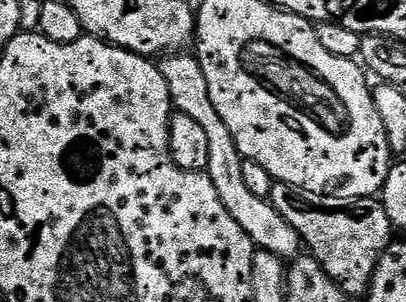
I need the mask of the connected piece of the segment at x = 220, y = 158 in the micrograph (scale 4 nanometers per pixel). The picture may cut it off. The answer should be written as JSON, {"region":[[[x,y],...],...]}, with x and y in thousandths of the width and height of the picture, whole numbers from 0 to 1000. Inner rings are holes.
{"region":[[[431,172],[404,189],[389,209],[389,225],[406,252],[406,278],[416,278],[424,354],[443,377],[475,384],[475,397],[485,397],[485,411],[495,411],[515,447],[515,543],[505,570],[525,596],[525,623],[534,623],[534,649],[544,649],[544,675],[564,689],[564,715],[574,715],[574,728],[603,755],[618,801],[638,828],[660,828],[700,861],[724,858],[741,828],[736,775],[717,752],[712,728],[702,728],[702,715],[667,682],[660,659],[635,656],[613,636],[599,579],[603,526],[589,513],[584,477],[574,477],[574,450],[564,424],[554,424],[554,397],[534,384],[534,358],[525,358],[515,331],[515,278],[505,278],[505,238],[495,238],[490,195],[461,172]]]}

